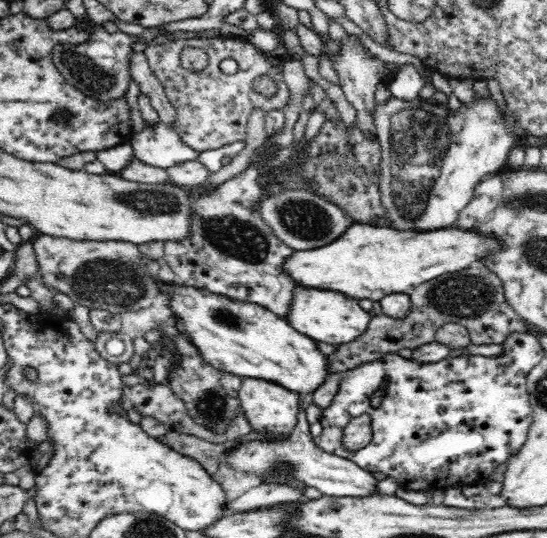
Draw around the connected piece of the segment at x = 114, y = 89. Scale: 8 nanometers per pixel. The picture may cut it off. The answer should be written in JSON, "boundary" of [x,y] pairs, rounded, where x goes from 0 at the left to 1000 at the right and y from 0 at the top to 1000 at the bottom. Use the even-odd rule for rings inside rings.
{"boundary":[[[168,37],[166,45],[172,56],[165,74],[144,84],[104,86],[97,104],[99,119],[144,173],[188,193],[221,188],[232,178],[239,156],[238,100],[245,95],[243,86],[265,80],[267,74],[254,63],[229,63],[219,58],[197,63],[185,46],[170,43]]]}

